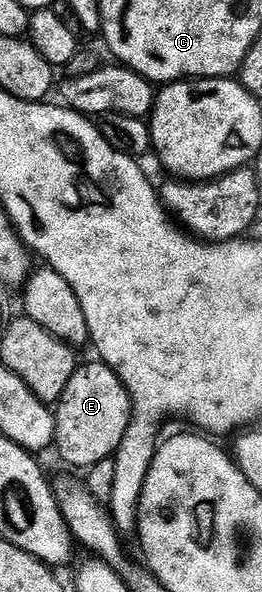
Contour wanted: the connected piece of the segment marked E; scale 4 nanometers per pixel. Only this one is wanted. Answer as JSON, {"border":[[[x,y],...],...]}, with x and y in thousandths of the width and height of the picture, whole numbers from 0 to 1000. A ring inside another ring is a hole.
{"border":[[[355,606],[340,617],[321,613],[294,615],[282,633],[260,647],[252,647],[252,660],[237,660],[225,677],[206,686],[206,696],[214,701],[214,743],[206,747],[210,764],[229,764],[229,772],[260,785],[294,785],[309,796],[332,794],[340,789],[374,784],[378,779],[416,777],[439,767],[443,760],[458,757],[466,742],[481,735],[489,720],[508,716],[511,699],[504,696],[504,676],[489,672],[489,655],[473,652],[450,640],[450,633],[412,617],[401,617],[393,610],[378,606]]]}

